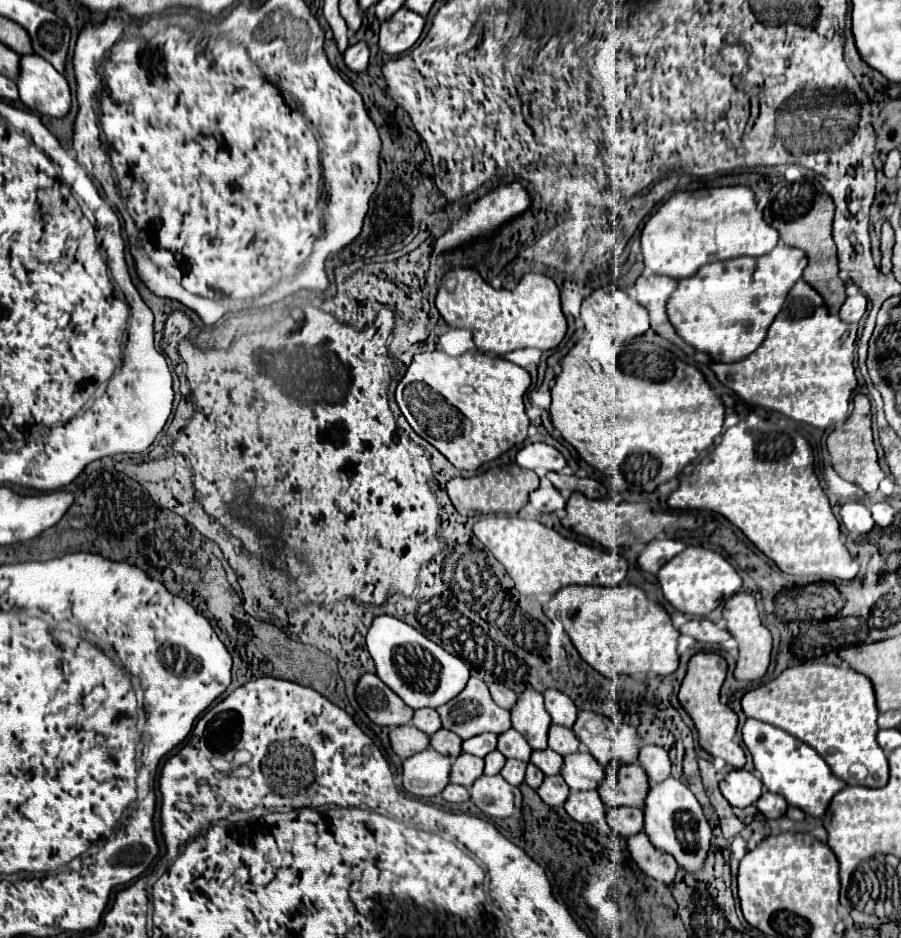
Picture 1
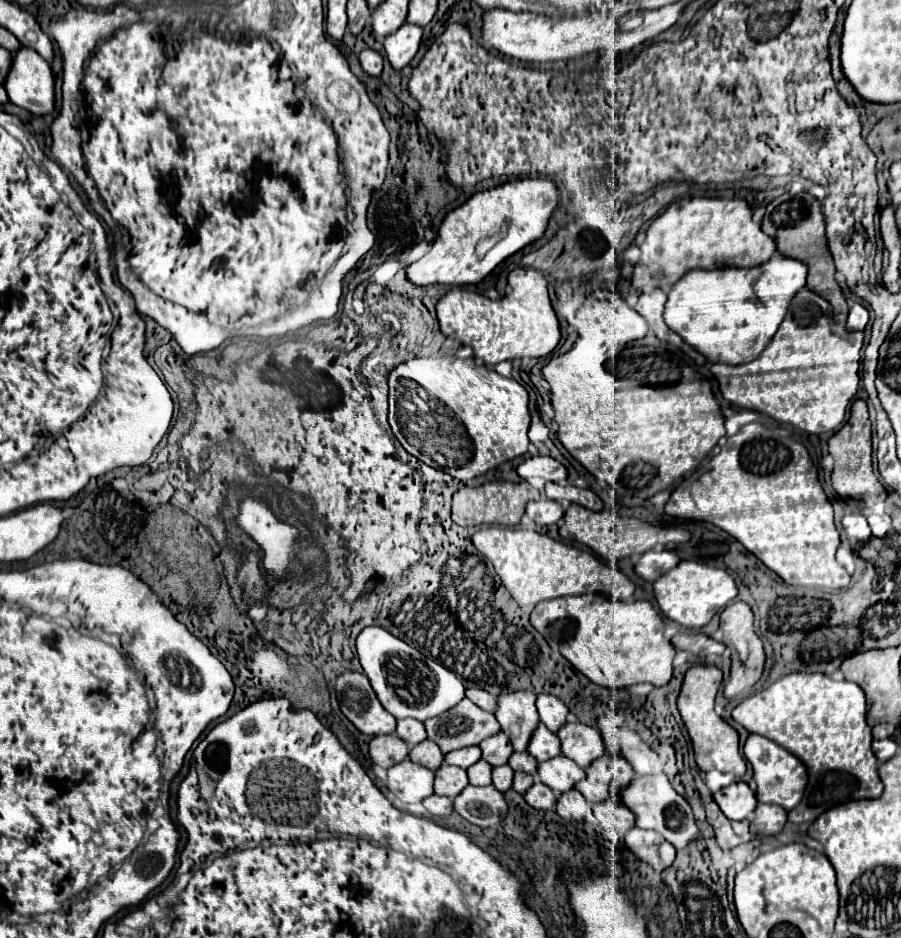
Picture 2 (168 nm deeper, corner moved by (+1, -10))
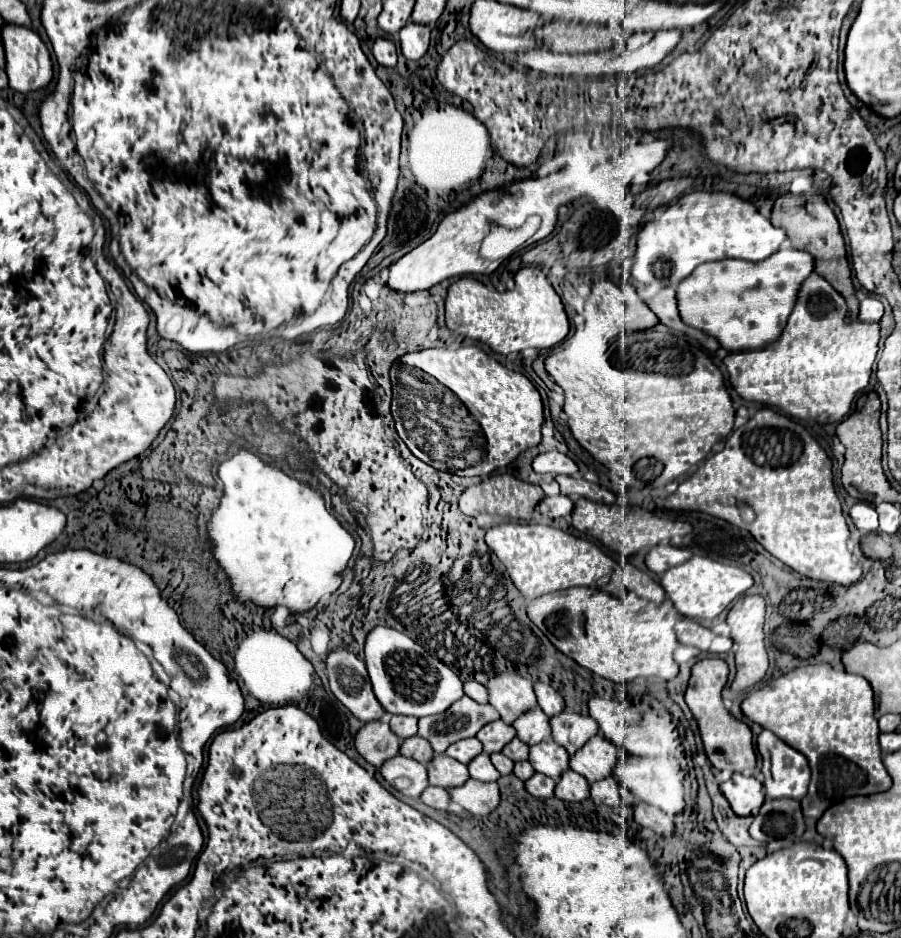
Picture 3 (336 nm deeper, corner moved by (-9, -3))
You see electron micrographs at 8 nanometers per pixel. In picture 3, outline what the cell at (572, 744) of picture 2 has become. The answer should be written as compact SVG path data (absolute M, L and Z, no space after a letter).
M562 712L550 718L550 730L552 740L568 750L568 754L574 754L592 734L598 732L596 722L590 716L574 714L574 712Z

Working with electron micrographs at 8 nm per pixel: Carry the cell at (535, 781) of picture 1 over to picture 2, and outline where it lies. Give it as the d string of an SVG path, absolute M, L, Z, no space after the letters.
M516 773L512 787L514 787L518 793L524 795L524 793L532 787L532 783L534 783L534 777L532 777L532 775L528 775L528 773Z

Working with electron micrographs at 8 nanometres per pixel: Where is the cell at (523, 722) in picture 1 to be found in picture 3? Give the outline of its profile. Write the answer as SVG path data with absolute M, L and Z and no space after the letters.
M496 674L484 686L488 688L488 702L498 710L506 724L512 724L512 718L518 718L518 714L524 714L524 710L532 710L536 706L532 680L518 674Z

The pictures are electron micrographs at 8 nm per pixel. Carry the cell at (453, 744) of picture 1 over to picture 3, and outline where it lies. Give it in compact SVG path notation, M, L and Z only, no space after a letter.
M412 736L412 738L404 740L400 746L400 754L406 758L414 758L420 764L428 764L434 756L432 746L428 746L428 742L424 742L424 738L420 738L420 736Z

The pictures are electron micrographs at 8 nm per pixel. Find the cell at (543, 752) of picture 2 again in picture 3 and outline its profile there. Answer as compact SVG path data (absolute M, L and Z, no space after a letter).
M532 708L524 714L520 714L512 722L512 726L516 730L516 738L520 738L528 746L542 742L544 738L550 736L548 734L548 716L540 708Z

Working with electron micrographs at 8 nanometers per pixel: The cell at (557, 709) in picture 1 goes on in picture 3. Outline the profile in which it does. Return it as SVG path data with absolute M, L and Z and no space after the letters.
M536 682L534 684L534 692L536 692L536 702L538 702L538 708L542 708L542 712L546 716L552 716L552 714L560 714L564 710L564 700L562 696L548 684L542 684L542 682Z

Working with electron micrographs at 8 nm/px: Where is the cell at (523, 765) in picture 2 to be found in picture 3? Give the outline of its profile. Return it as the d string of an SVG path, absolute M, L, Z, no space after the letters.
M514 738L508 746L504 746L502 748L502 752L510 758L510 760L526 760L526 756L528 756L528 746L524 744L524 742L520 742L518 738Z

